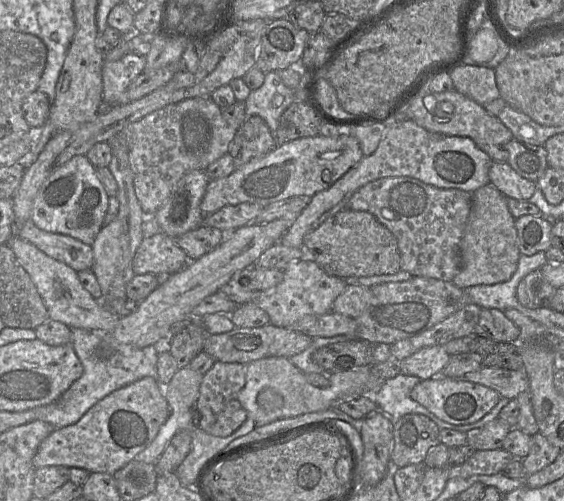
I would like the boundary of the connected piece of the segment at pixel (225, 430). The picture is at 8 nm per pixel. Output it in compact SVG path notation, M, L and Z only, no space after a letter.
M216 361L204 375L195 403L194 422L206 433L226 437L246 420L247 412L239 402L239 392L245 384L247 364Z

